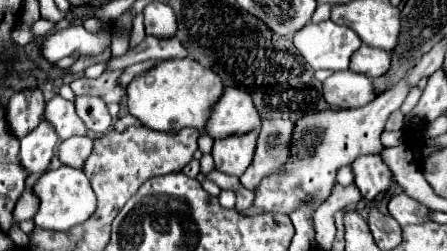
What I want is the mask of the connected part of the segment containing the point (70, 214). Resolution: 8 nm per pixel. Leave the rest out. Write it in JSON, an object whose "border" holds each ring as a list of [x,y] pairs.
{"border":[[[62,165],[54,171],[48,171],[36,181],[34,189],[36,189],[36,195],[40,197],[40,207],[38,207],[38,213],[34,217],[34,223],[42,229],[68,231],[70,227],[84,223],[94,213],[96,195],[90,187],[90,181],[86,179],[86,175],[80,169]]]}

